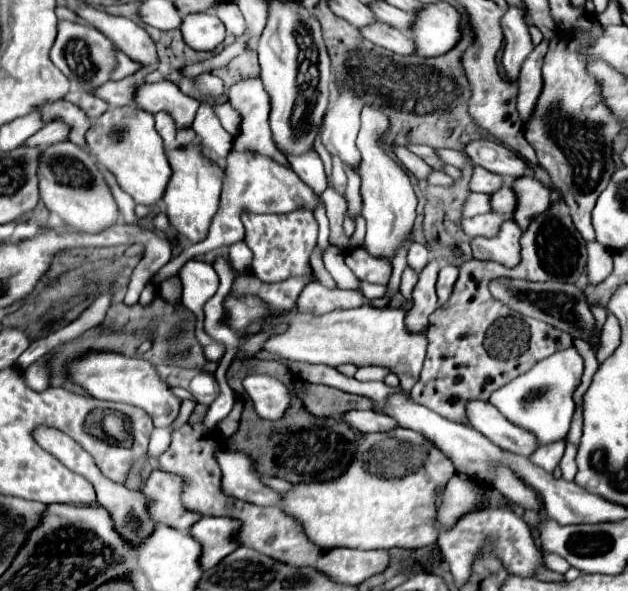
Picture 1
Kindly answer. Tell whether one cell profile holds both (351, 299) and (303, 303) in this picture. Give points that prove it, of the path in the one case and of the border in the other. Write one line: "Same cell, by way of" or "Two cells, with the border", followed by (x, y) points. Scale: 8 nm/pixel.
Same cell, by way of (326, 295)

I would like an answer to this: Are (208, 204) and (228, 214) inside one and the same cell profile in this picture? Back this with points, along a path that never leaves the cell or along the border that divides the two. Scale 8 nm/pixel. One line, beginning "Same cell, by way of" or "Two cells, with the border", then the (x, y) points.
Two cells, with the border (188, 243), (193, 244), (201, 242), (208, 235), (212, 220), (214, 219), (216, 212), (218, 212), (219, 210), (221, 193), (227, 168), (226, 162)

